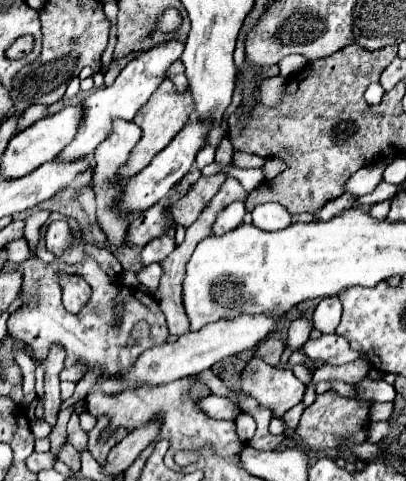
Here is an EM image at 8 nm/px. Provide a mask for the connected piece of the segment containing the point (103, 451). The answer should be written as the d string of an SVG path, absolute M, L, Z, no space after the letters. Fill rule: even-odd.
M98 417L96 427L88 433L88 451L94 455L94 459L96 459L100 465L106 463L106 457L108 457L110 449L116 445L116 437L112 437L108 443L100 443L102 427L108 427L108 423L110 423L108 417Z

